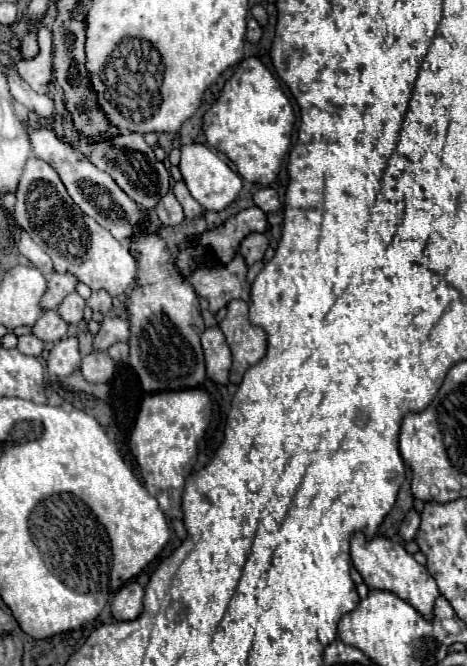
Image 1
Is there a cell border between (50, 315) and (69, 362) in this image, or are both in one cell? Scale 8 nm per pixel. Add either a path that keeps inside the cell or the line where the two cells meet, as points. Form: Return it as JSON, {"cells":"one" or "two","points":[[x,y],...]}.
{"cells":"two","points":[[49,346],[51,346],[52,343],[61,341],[61,338],[66,337],[66,335],[70,333]]}

